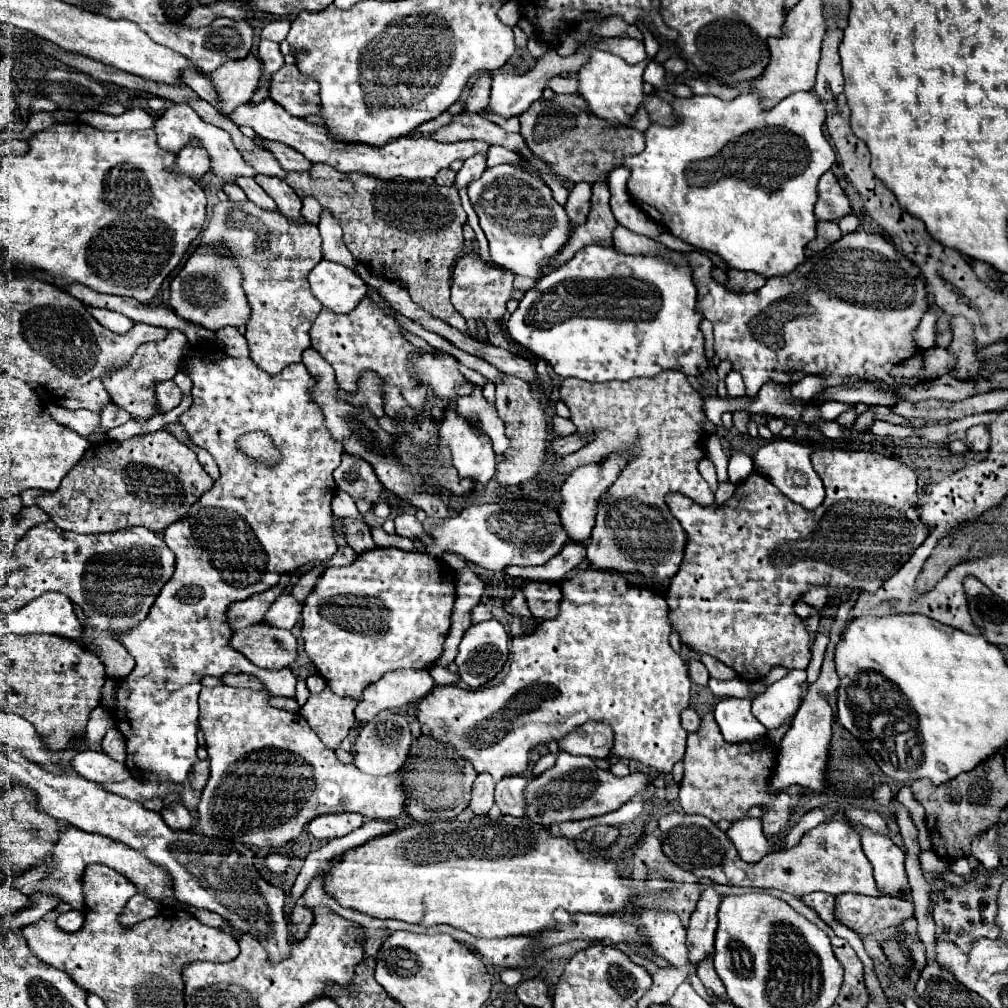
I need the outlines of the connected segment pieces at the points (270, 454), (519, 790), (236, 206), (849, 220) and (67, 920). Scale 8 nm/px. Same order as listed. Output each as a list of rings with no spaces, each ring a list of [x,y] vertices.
[[[252,431],[248,435],[242,435],[238,439],[238,451],[246,455],[250,461],[264,465],[276,465],[280,461],[280,451],[276,451],[270,435],[262,431]]]
[[[520,775],[504,777],[496,785],[496,807],[504,815],[524,817],[524,787],[526,779]]]
[[[224,201],[212,209],[212,219],[204,229],[200,243],[224,247],[242,269],[242,287],[252,307],[246,327],[252,361],[270,375],[298,363],[302,351],[310,347],[308,333],[322,311],[320,301],[308,287],[308,273],[322,259],[318,227],[290,221],[280,211],[264,211],[252,201]]]
[[[846,215],[846,217],[842,217],[842,219],[838,221],[838,225],[840,225],[842,233],[846,235],[846,233],[856,231],[856,229],[858,229],[858,225],[860,225],[860,221],[858,221],[858,217],[856,217],[856,215]]]
[[[72,909],[72,911],[68,911],[68,913],[60,913],[58,919],[56,919],[56,923],[58,923],[58,927],[62,927],[64,931],[74,933],[74,931],[78,931],[78,929],[84,925],[84,913],[82,913],[82,911],[76,911],[76,909]]]

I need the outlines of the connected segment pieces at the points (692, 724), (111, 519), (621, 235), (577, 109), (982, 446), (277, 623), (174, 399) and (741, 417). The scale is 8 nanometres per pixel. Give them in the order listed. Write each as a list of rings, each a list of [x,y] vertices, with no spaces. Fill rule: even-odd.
[[[686,707],[682,711],[682,727],[688,731],[688,733],[694,733],[694,729],[700,727],[700,717],[698,713],[692,709],[692,707]]]
[[[156,431],[126,441],[104,439],[90,445],[80,463],[62,479],[58,491],[36,497],[36,505],[64,531],[96,535],[140,525],[162,533],[180,521],[212,483],[188,445],[168,431]]]
[[[620,225],[614,229],[614,247],[622,253],[642,253],[642,255],[648,255],[648,253],[652,255],[652,253],[664,249],[654,239],[632,233],[632,231],[628,231],[626,227],[620,227]]]
[[[554,95],[550,101],[538,99],[528,111],[520,115],[520,133],[530,151],[542,159],[556,175],[570,183],[608,181],[608,173],[622,167],[624,155],[638,155],[644,151],[644,133],[632,127],[608,127],[608,123],[592,111],[580,95]]]
[[[974,425],[966,433],[966,443],[970,451],[988,451],[990,435],[988,435],[988,425]]]
[[[284,593],[276,599],[276,603],[268,609],[264,623],[274,625],[274,627],[282,627],[282,629],[292,629],[302,613],[302,603],[292,597],[290,593]]]
[[[166,381],[166,383],[160,383],[156,387],[156,397],[158,397],[158,407],[162,407],[166,413],[166,411],[180,405],[182,391],[178,389],[178,385],[174,381]]]
[[[736,411],[736,413],[732,413],[732,415],[734,415],[734,427],[736,427],[740,433],[748,433],[750,413],[748,413],[748,411]]]

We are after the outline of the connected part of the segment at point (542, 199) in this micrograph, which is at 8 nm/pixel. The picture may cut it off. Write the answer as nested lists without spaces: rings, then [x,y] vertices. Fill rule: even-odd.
[[[514,165],[488,167],[480,179],[468,185],[468,195],[490,243],[490,257],[502,269],[540,279],[540,267],[568,243],[572,227],[566,209],[554,201],[550,187],[542,179]]]

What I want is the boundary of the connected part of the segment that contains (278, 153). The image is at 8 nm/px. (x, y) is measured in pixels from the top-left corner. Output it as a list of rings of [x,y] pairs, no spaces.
[[[266,141],[266,147],[280,161],[284,171],[310,171],[312,169],[312,163],[304,155],[300,155],[296,149],[292,149],[292,147],[284,145],[284,143]]]

